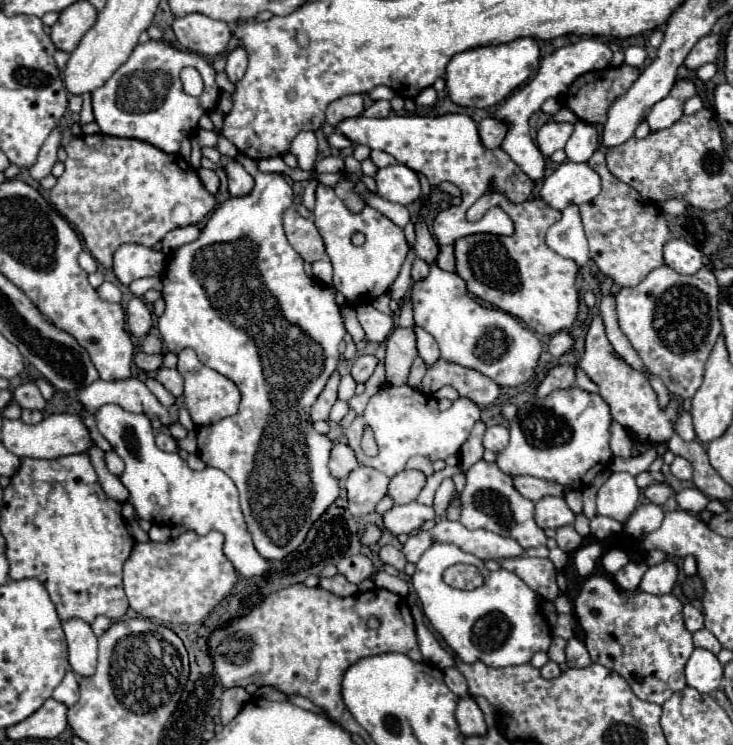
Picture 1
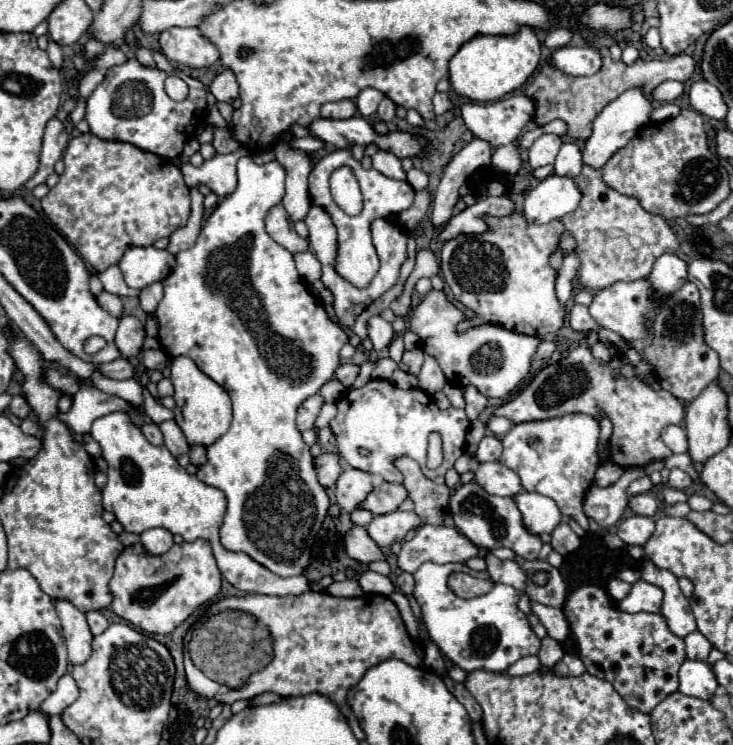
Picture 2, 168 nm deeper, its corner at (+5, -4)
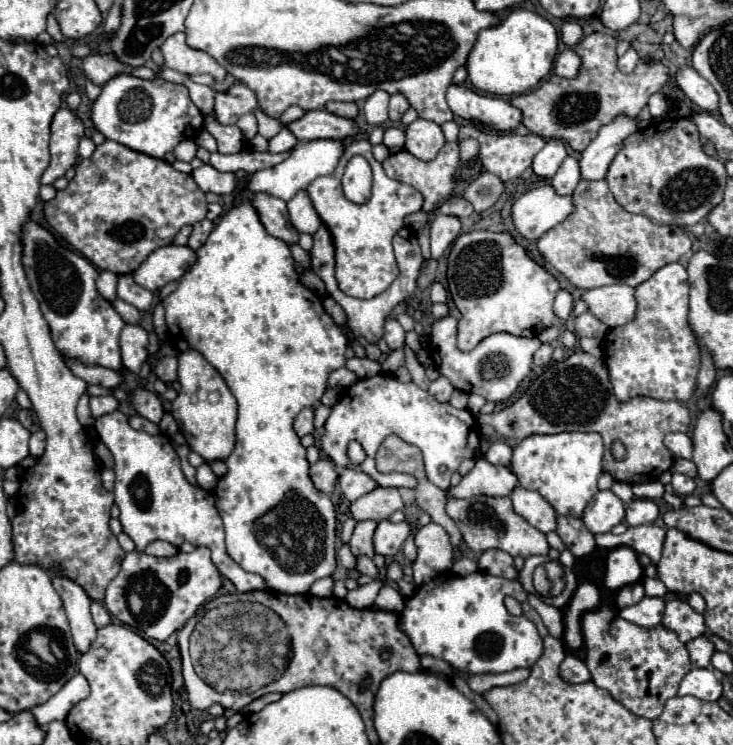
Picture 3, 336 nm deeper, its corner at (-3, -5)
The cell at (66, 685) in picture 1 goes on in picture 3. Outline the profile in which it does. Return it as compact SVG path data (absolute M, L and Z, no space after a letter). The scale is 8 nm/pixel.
M75 674L55 696L51 696L45 704L41 706L35 706L31 710L31 714L35 716L37 724L41 728L49 726L49 722L53 720L65 720L69 710L81 702L83 698L89 696L89 684L85 680L83 674Z

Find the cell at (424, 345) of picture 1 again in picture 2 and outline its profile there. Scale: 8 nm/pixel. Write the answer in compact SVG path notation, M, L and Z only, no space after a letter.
M425 355L425 363L423 363L417 379L419 379L419 387L421 387L425 393L429 393L429 395L441 391L441 389L447 385L441 367L439 367L437 361L433 361L433 357L429 357L429 355Z

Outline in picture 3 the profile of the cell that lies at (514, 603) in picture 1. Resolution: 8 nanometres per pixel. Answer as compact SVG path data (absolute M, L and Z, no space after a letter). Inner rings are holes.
M473 572L469 576L457 576L457 574L441 574L423 586L417 588L415 596L407 598L405 608L401 612L401 630L411 638L411 644L415 646L417 654L429 654L435 658L443 658L453 668L459 668L467 674L485 674L485 672L509 672L515 668L531 668L537 658L543 654L543 638L539 636L533 622L529 622L525 616L511 616L503 604L505 596L513 596L519 602L527 600L527 592L523 590L521 582L507 580L491 574ZM485 650L489 662L475 662L475 656Z

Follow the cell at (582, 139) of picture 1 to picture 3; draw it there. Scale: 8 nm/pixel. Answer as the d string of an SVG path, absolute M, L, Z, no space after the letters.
M567 156L561 164L561 168L557 170L557 174L551 180L551 186L559 192L559 194L573 194L575 186L581 180L581 168L577 166L577 158Z

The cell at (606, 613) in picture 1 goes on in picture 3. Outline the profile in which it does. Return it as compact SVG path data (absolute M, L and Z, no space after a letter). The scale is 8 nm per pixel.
M601 604L595 610L589 610L581 618L581 628L583 628L583 640L585 640L585 650L587 650L587 664L589 672L593 676L593 682L599 688L605 688L611 692L615 700L619 700L627 710L631 710L637 716L643 718L657 718L665 706L665 702L673 696L677 696L681 678L691 670L691 660L689 652L683 642L679 642L677 634L673 630L665 630L665 626L655 626L645 630L643 626L637 626L633 622L627 622L619 616L617 610L613 610L607 604Z

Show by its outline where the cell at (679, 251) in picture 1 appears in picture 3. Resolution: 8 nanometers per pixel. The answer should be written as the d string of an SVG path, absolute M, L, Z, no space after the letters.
M679 262L663 266L649 280L635 288L635 320L609 330L603 340L609 380L619 400L651 396L659 400L689 400L695 390L699 370L699 346L687 322L689 284L687 270Z

